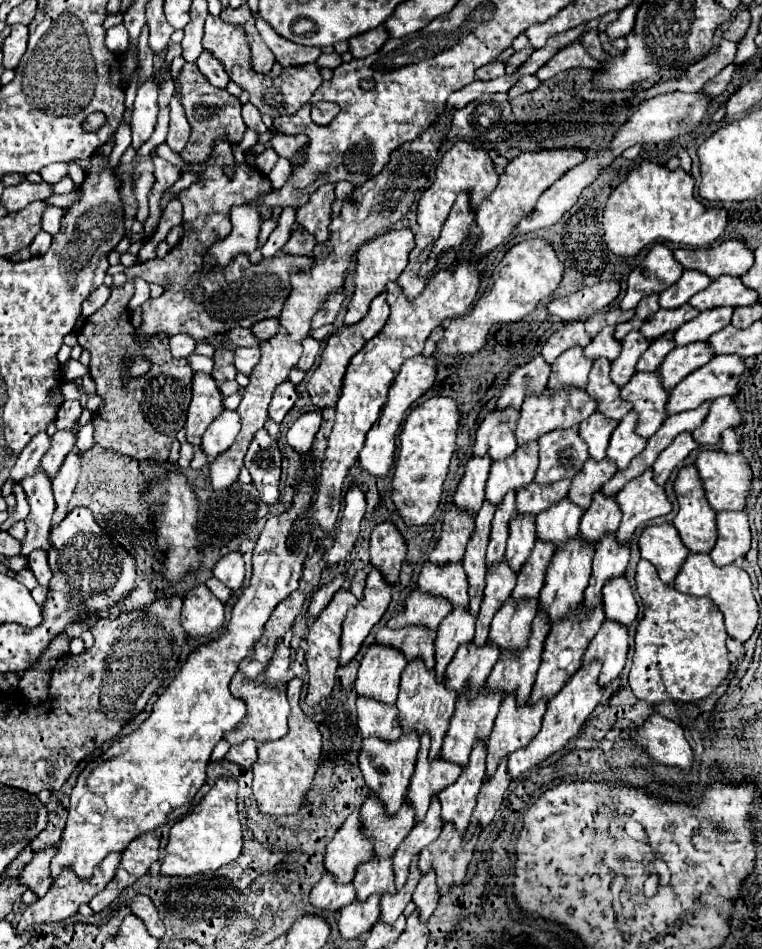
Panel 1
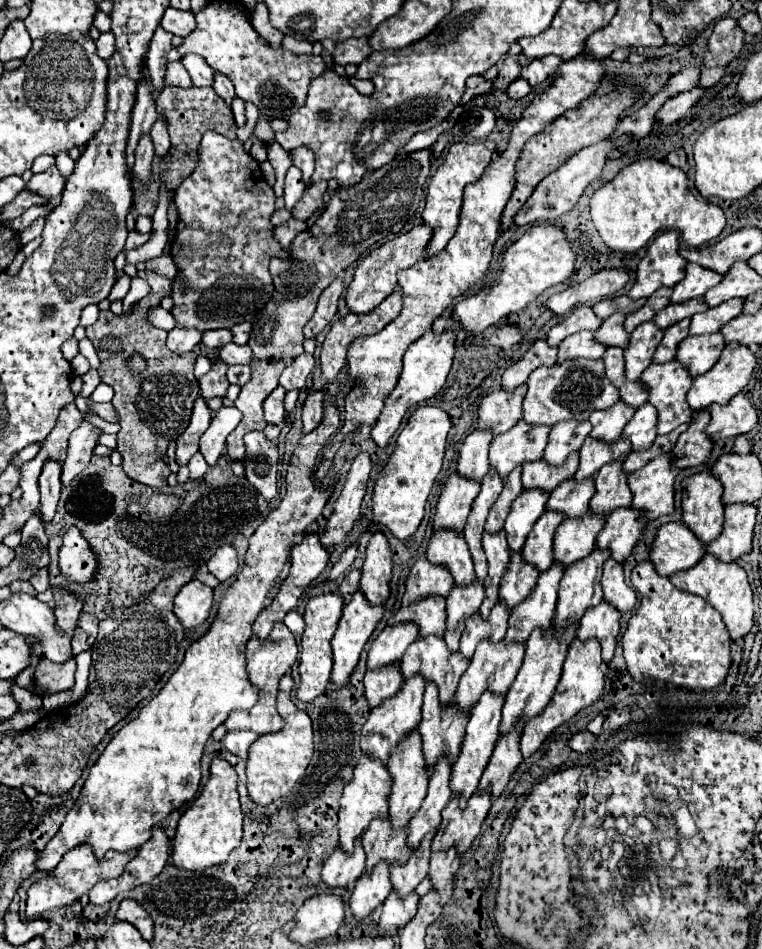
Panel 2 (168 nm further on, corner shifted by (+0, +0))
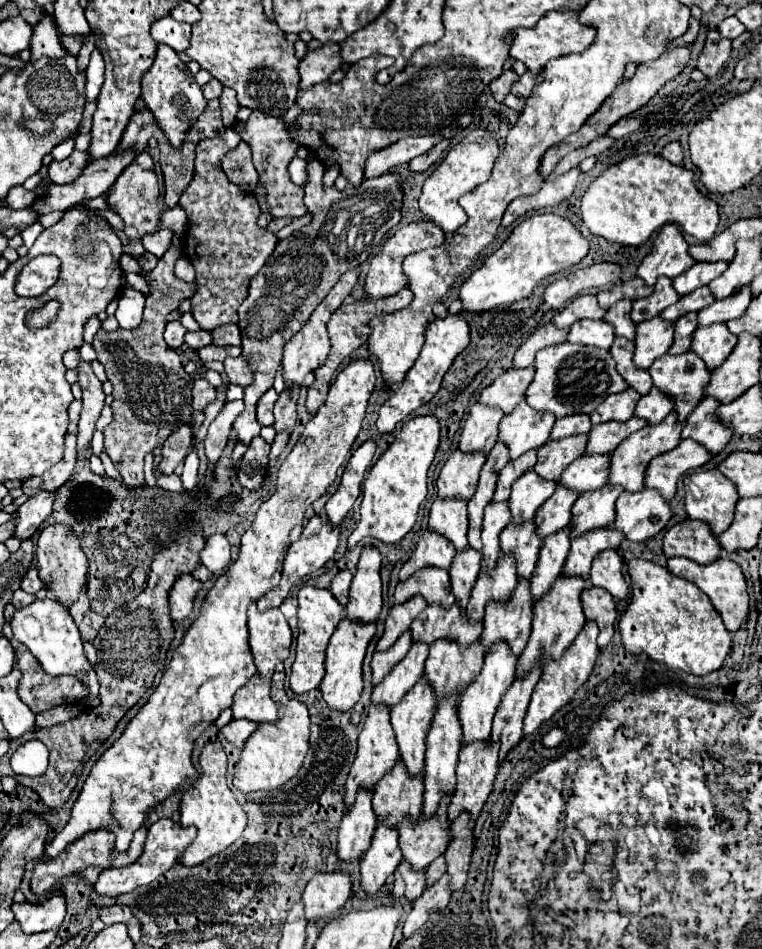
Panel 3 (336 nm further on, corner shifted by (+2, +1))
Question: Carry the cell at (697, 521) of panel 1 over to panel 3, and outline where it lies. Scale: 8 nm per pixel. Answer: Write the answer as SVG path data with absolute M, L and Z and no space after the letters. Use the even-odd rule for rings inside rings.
M718 469L696 471L686 477L686 511L690 519L706 521L718 537L734 519L734 505L740 499L736 485Z

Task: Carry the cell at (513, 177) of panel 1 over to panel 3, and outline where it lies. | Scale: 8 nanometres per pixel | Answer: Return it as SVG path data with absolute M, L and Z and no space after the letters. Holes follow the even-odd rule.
M684 45L684 47L676 47L674 51L666 51L666 53L664 53L660 59L656 59L656 61L638 65L636 75L634 75L630 81L622 81L622 83L616 87L616 91L602 103L602 107L582 125L582 129L580 129L578 133L574 133L570 139L564 139L558 147L552 147L552 151L548 151L548 153L542 157L542 167L540 167L540 169L542 169L542 177L546 177L546 175L552 173L554 165L556 165L566 153L572 151L572 145L574 145L574 149L586 147L590 141L602 137L602 135L604 135L614 123L618 123L622 117L628 117L628 115L632 115L636 109L640 109L642 105L646 105L646 103L660 91L660 87L662 87L664 83L668 83L670 79L674 79L674 77L688 65L688 61L690 61L690 45Z

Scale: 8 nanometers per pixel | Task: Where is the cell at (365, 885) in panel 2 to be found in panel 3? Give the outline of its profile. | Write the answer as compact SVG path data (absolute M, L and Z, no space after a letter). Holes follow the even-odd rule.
M378 823L376 833L372 837L372 845L364 853L360 863L362 889L366 893L376 893L394 873L400 861L402 851L398 845L398 829L388 823Z

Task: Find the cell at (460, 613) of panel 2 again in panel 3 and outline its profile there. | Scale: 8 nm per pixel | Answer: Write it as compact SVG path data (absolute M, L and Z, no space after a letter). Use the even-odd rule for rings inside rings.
M470 545L466 547L466 551L458 551L454 555L454 561L450 565L450 577L452 577L452 593L460 601L460 607L466 607L470 599L470 591L482 569L480 563L482 563L480 551L472 549Z

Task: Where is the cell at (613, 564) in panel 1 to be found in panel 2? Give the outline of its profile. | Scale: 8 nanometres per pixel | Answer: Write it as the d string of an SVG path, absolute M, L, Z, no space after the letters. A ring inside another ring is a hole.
M622 508L620 512L612 512L612 516L606 518L604 528L596 536L596 548L608 550L610 558L616 562L624 562L634 544L642 538L642 528L646 522L636 520L638 512L632 508Z

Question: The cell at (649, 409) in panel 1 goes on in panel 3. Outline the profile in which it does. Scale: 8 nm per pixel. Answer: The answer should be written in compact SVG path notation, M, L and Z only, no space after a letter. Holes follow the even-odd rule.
M694 351L684 355L662 355L648 371L654 385L674 397L674 411L678 411L680 421L686 421L704 397L704 389L710 385L710 369Z

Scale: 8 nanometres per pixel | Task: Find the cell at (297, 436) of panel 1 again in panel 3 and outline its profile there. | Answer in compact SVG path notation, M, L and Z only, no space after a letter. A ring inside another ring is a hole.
M400 289L396 295L390 295L386 299L360 299L360 301L354 301L354 303L348 303L348 305L340 305L334 313L332 313L332 319L328 323L328 335L330 335L330 341L332 341L332 349L330 349L330 355L326 359L326 363L318 367L314 371L315 382L313 385L308 387L306 407L314 408L314 411L310 411L312 415L318 411L318 407L324 403L328 395L327 386L322 383L330 383L332 377L334 377L334 372L338 369L339 365L352 353L356 351L362 343L366 343L366 339L370 337L372 333L372 327L370 327L370 321L373 317L378 317L380 315L385 315L386 313L392 313L392 311L398 311L398 309L404 309L410 301L412 301L412 291L410 289ZM324 375L324 377L322 377ZM325 381L325 382L321 382ZM322 394L322 395L321 395Z

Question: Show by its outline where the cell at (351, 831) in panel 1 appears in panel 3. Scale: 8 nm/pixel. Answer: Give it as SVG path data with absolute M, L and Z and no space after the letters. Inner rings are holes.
M380 703L380 705L370 705L368 717L364 719L364 727L358 735L358 753L356 759L350 767L348 779L346 779L346 807L350 807L350 803L354 801L354 795L358 791L358 787L366 787L366 789L374 789L374 785L378 783L378 779L382 779L382 775L386 771L390 771L390 767L394 767L398 759L398 745L396 745L396 737L390 725L390 707Z

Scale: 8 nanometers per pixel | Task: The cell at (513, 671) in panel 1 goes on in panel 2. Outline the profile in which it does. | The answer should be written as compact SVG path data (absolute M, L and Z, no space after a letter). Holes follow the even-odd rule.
M554 564L552 570L544 572L544 576L538 578L532 596L528 596L528 600L524 600L524 604L520 604L520 608L510 614L508 632L504 638L506 644L524 644L536 628L548 632L548 628L552 626L558 582L562 574L564 572L560 572L560 568L556 568Z

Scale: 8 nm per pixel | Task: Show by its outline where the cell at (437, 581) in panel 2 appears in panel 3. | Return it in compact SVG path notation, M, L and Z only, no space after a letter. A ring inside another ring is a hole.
M424 531L412 557L402 565L400 579L408 579L408 575L412 575L414 571L422 567L430 567L430 565L448 569L454 555L456 555L456 549L444 535L434 531Z

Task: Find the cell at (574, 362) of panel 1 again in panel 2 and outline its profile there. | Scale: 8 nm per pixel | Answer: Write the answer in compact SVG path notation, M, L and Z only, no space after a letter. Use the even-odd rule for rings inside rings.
M578 332L568 336L568 340L562 340L562 344L558 346L558 364L576 358L598 360L604 356L604 352L606 348L602 344L596 344L592 332Z

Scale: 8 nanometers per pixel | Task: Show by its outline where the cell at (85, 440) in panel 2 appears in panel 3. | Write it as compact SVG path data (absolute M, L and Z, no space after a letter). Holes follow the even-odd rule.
M80 361L78 365L78 385L82 387L82 415L80 415L80 423L78 423L78 453L82 455L84 451L90 449L90 439L94 435L94 423L104 407L104 391L102 391L102 383L96 379L96 375L92 373L90 363Z

